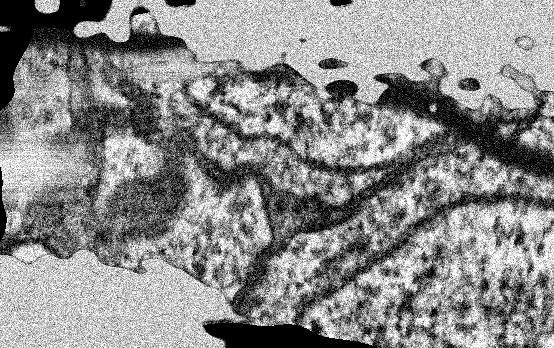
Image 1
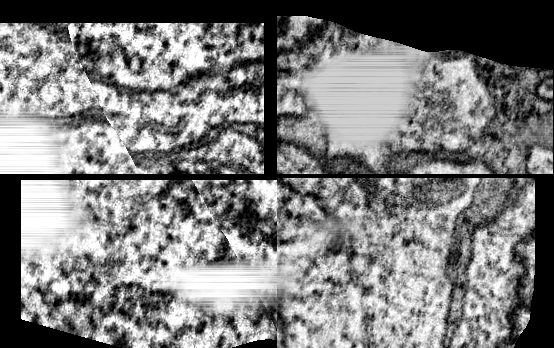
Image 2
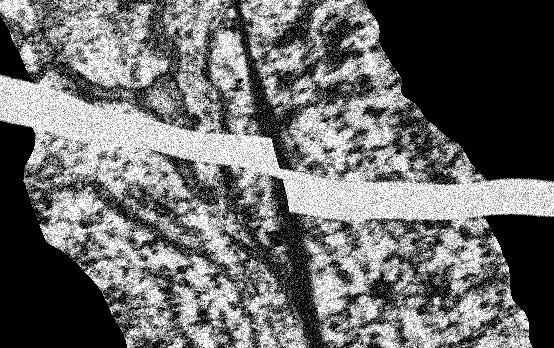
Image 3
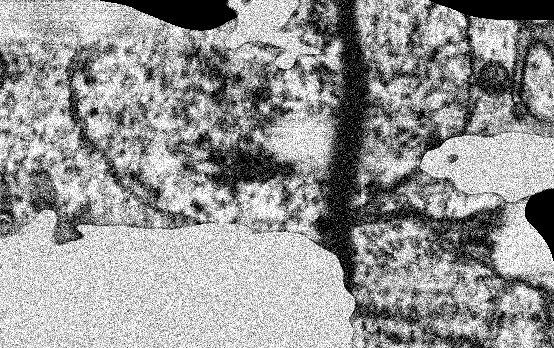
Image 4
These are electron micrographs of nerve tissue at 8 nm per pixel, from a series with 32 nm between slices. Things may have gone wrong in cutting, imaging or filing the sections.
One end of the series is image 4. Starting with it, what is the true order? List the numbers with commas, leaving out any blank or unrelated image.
4, 2, 3, 1

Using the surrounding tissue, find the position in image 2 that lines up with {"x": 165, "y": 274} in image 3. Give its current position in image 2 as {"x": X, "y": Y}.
{"x": 179, "y": 50}

